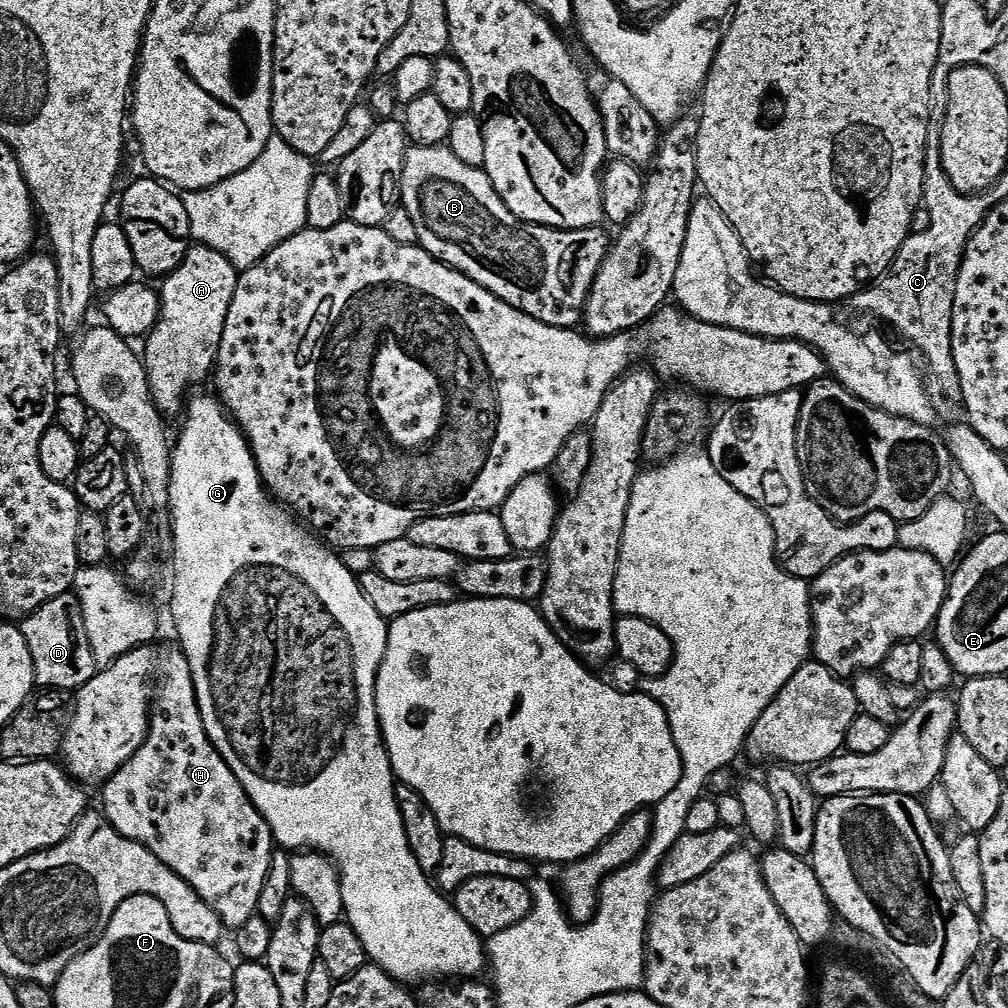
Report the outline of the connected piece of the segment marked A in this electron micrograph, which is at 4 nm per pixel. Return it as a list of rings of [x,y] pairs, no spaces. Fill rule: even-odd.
[[[205,244],[189,247],[184,260],[159,285],[160,316],[143,341],[142,359],[153,402],[162,414],[185,407],[188,387],[209,379],[216,366],[228,303],[234,298],[238,269]]]

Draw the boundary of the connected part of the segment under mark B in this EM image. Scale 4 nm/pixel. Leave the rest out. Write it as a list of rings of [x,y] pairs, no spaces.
[[[417,144],[409,147],[408,151],[404,153],[404,169],[402,170],[402,178],[400,179],[399,199],[402,201],[402,206],[406,210],[406,214],[410,214],[410,219],[414,222],[414,230],[418,230],[419,247],[426,249],[434,259],[441,260],[443,264],[447,264],[454,271],[461,272],[466,278],[478,282],[478,286],[490,290],[490,294],[494,294],[502,302],[514,306],[514,310],[524,312],[527,316],[534,318],[538,322],[549,324],[555,328],[570,329],[575,329],[581,323],[584,303],[588,300],[588,294],[592,289],[594,278],[606,258],[610,247],[610,236],[607,236],[603,232],[603,227],[579,228],[578,230],[565,232],[562,228],[547,228],[541,224],[531,224],[522,218],[518,218],[506,206],[506,202],[502,202],[502,198],[494,190],[494,186],[483,168],[466,166],[466,162],[460,161],[447,146],[441,146],[439,144],[435,144],[434,146]]]

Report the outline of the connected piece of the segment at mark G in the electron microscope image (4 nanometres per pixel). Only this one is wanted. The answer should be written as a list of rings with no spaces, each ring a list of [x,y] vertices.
[[[215,395],[194,396],[187,401],[186,413],[188,412],[188,417],[184,420],[184,429],[181,430],[180,437],[177,440],[175,437],[174,447],[171,449],[172,469],[170,470],[170,482],[168,486],[167,515],[169,517],[172,516],[172,568],[176,571],[172,576],[172,620],[176,623],[176,636],[180,639],[178,647],[190,662],[190,670],[192,671],[194,686],[196,687],[196,697],[198,698],[198,710],[202,714],[202,722],[206,726],[206,734],[210,738],[212,745],[218,750],[218,754],[222,754],[226,766],[230,766],[230,770],[234,770],[234,778],[238,778],[238,782],[242,782],[242,786],[246,790],[246,794],[250,798],[252,805],[260,811],[262,818],[270,826],[273,841],[284,850],[311,850],[321,853],[329,857],[332,863],[336,865],[337,870],[340,871],[340,881],[342,882],[342,902],[344,903],[346,923],[352,927],[354,934],[358,934],[358,938],[362,938],[362,946],[366,950],[369,961],[375,967],[380,968],[388,976],[393,976],[393,978],[399,980],[405,986],[413,986],[412,984],[418,983],[420,976],[424,980],[436,980],[432,982],[440,982],[445,978],[479,977],[481,975],[479,972],[482,970],[485,971],[486,968],[485,941],[472,929],[470,922],[466,922],[466,918],[462,918],[462,914],[458,914],[455,903],[433,883],[429,873],[424,872],[422,866],[418,866],[418,858],[414,858],[414,854],[410,850],[410,842],[406,838],[406,826],[402,822],[400,803],[396,800],[398,781],[395,772],[392,771],[392,763],[384,745],[384,735],[380,733],[380,719],[376,713],[376,675],[380,672],[380,664],[386,654],[389,621],[382,619],[378,614],[378,610],[374,610],[374,606],[370,606],[370,602],[366,602],[366,598],[360,589],[359,579],[353,572],[346,570],[343,559],[329,545],[325,544],[319,536],[309,531],[283,504],[272,499],[260,480],[260,471],[256,466],[256,459],[252,456],[252,449],[248,446],[248,439],[244,437],[244,433],[240,431],[235,420],[228,415],[219,399]]]

